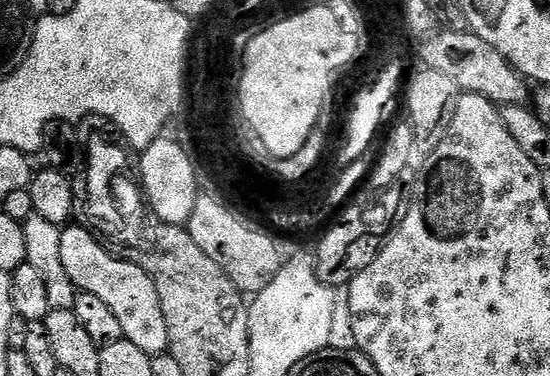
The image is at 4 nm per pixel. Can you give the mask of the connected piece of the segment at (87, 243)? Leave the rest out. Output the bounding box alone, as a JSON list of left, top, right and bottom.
[60,224,168,355]

